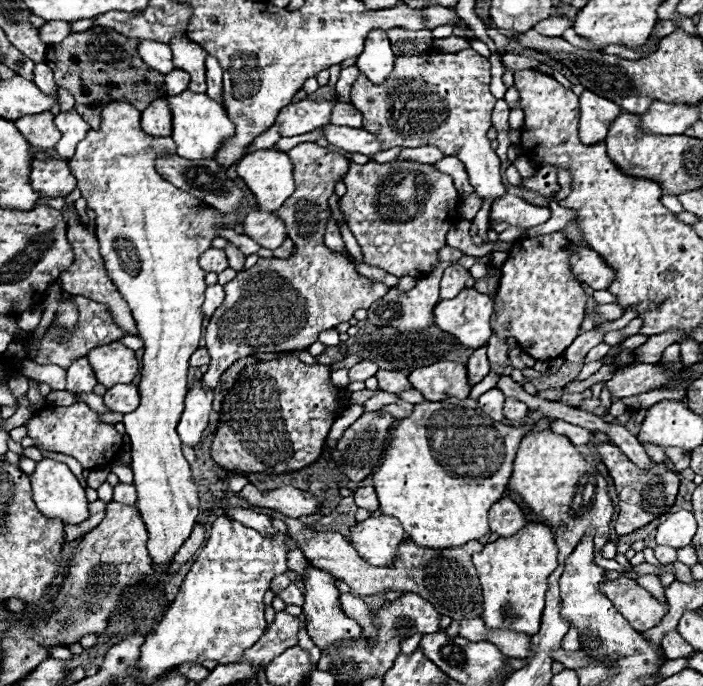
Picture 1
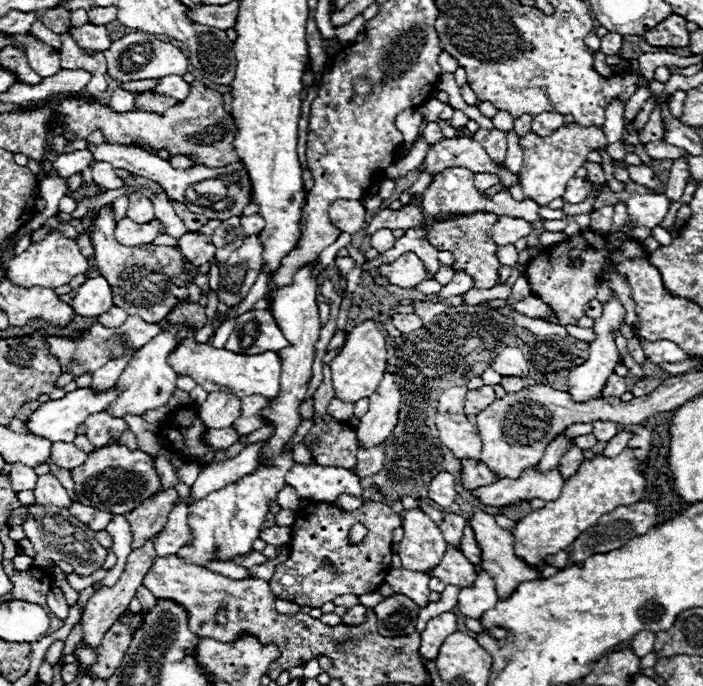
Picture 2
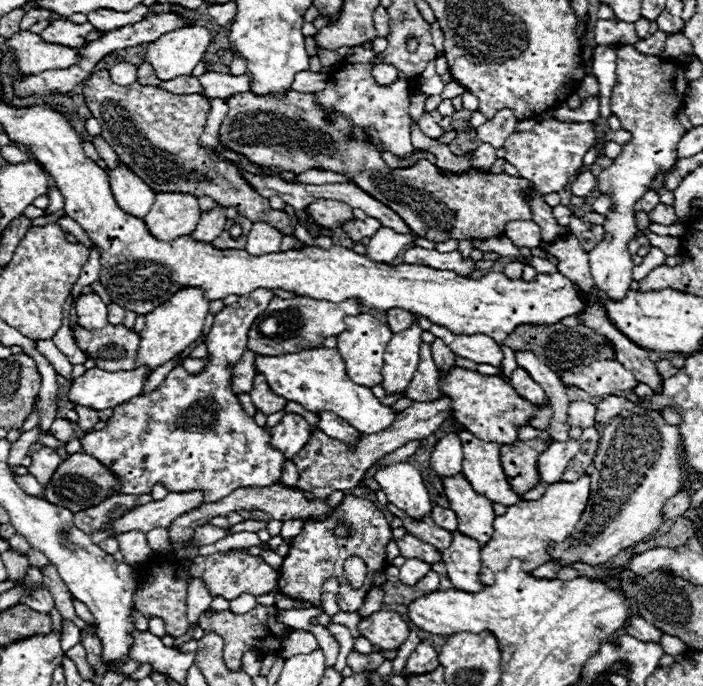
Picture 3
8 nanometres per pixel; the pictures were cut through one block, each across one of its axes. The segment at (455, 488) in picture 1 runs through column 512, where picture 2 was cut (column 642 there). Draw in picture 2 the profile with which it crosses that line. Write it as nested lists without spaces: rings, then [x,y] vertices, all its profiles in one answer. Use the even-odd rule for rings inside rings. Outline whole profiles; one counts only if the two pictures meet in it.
[[[636,426],[634,430],[634,438],[630,440],[630,448],[634,450],[634,456],[642,462],[648,462],[648,454],[650,454],[650,448],[652,448],[652,436],[648,432],[648,428],[644,426]]]

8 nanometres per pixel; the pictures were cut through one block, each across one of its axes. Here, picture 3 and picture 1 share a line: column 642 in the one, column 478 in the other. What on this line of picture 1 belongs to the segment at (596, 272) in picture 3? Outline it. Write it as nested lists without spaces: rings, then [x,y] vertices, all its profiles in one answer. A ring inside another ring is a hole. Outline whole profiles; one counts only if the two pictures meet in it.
[[[472,48],[460,50],[460,52],[422,52],[420,56],[398,56],[394,62],[394,70],[384,80],[384,84],[372,84],[362,72],[352,84],[350,90],[350,102],[356,110],[362,112],[364,124],[362,128],[380,136],[380,142],[384,144],[384,150],[390,150],[394,146],[404,148],[418,148],[418,146],[438,146],[450,156],[456,156],[464,162],[466,172],[470,176],[470,184],[474,186],[474,192],[480,198],[492,196],[492,200],[504,196],[506,188],[502,184],[500,176],[500,160],[496,156],[496,150],[492,148],[492,142],[488,140],[488,130],[492,128],[492,110],[496,104],[496,98],[490,94],[490,62],[488,58],[476,54]]]

